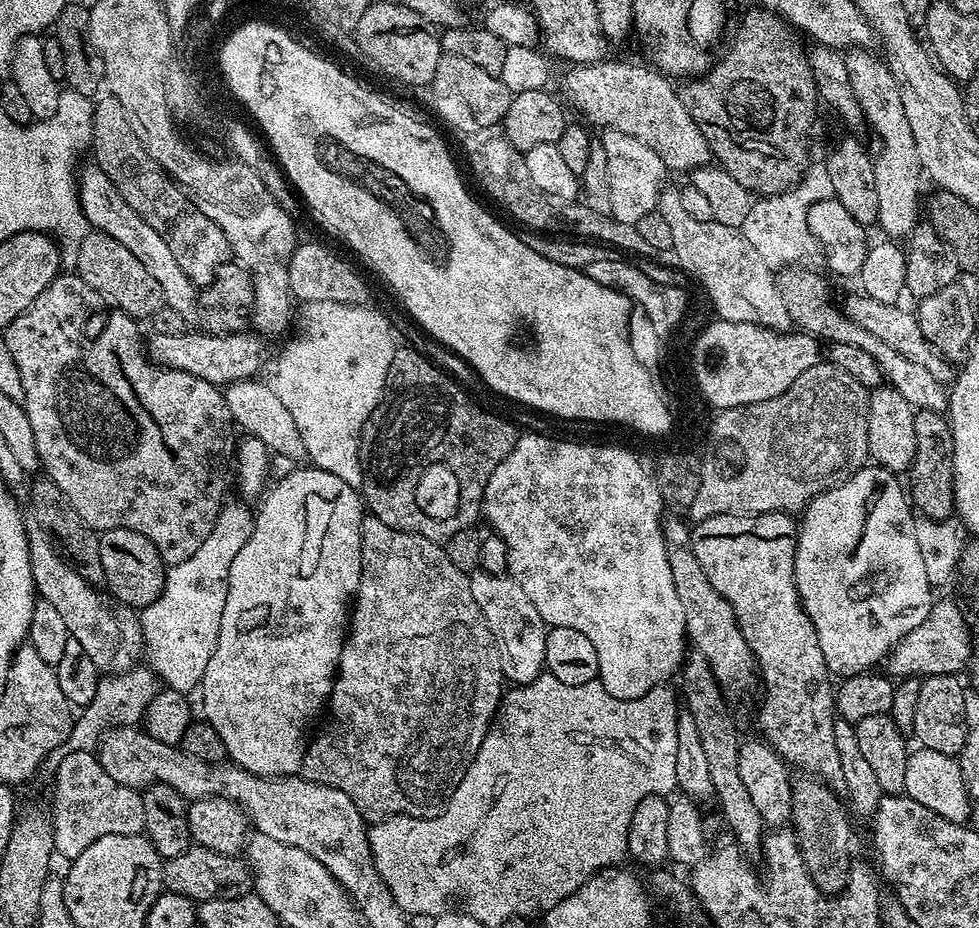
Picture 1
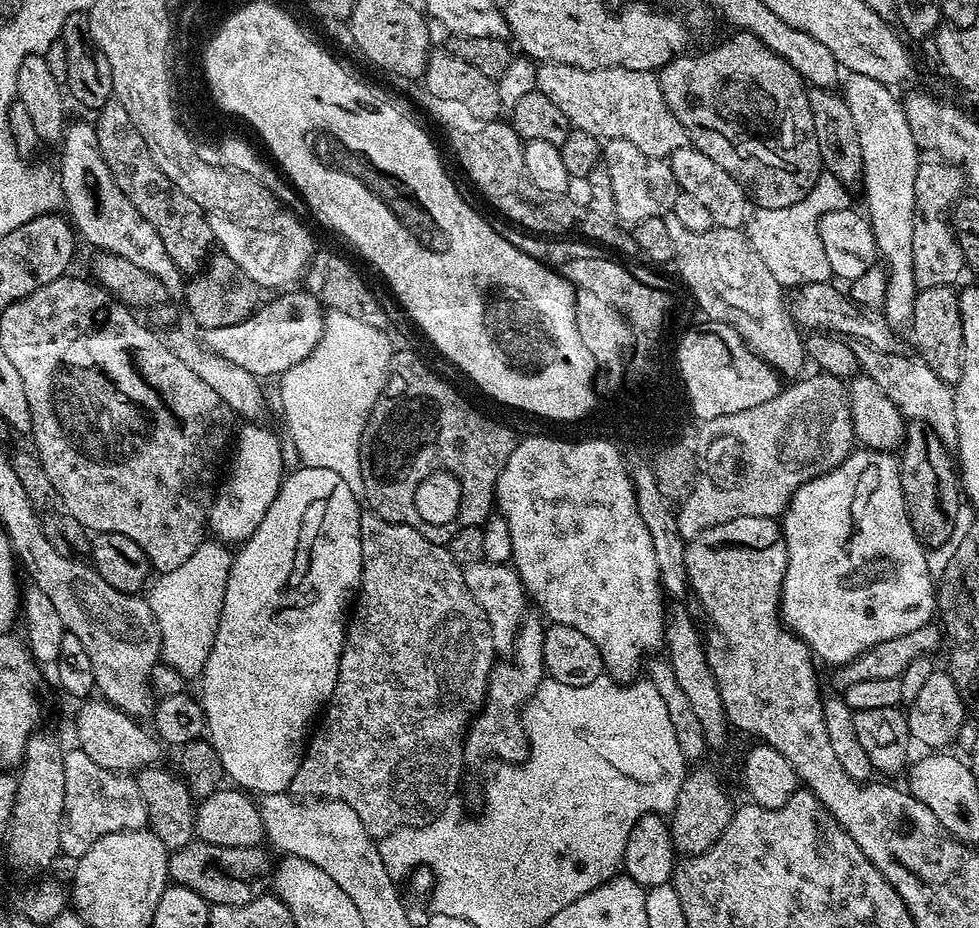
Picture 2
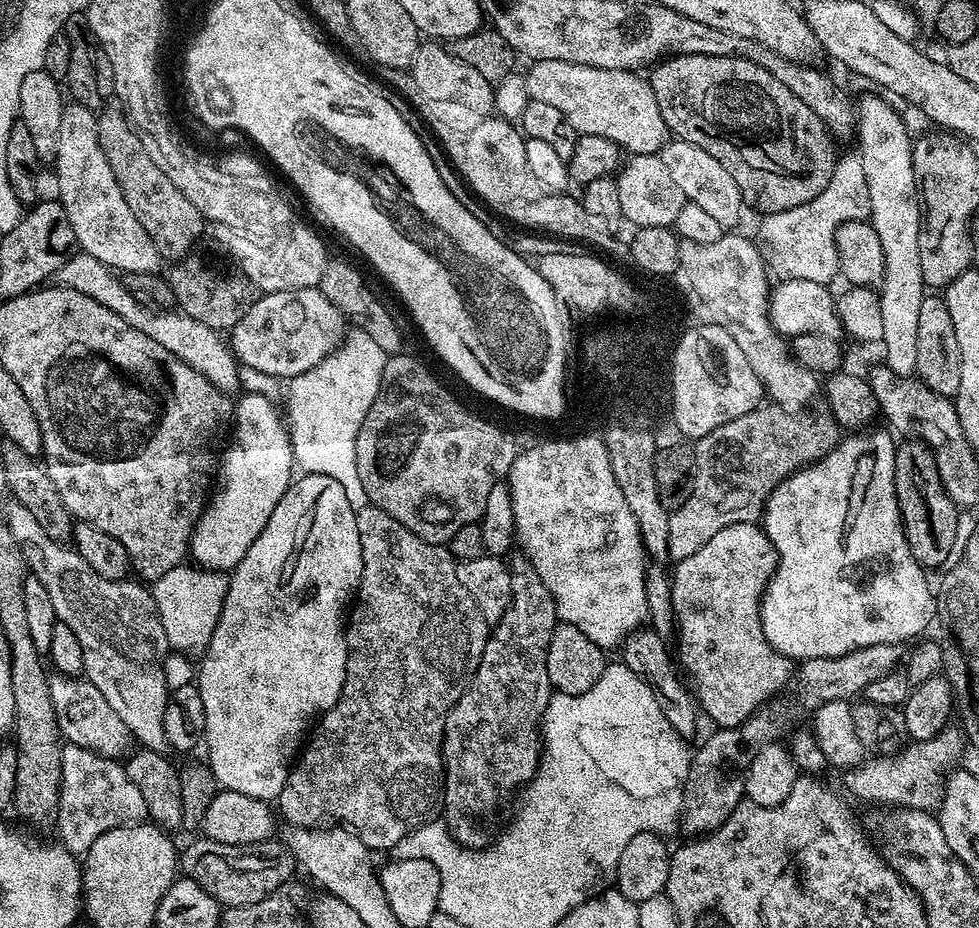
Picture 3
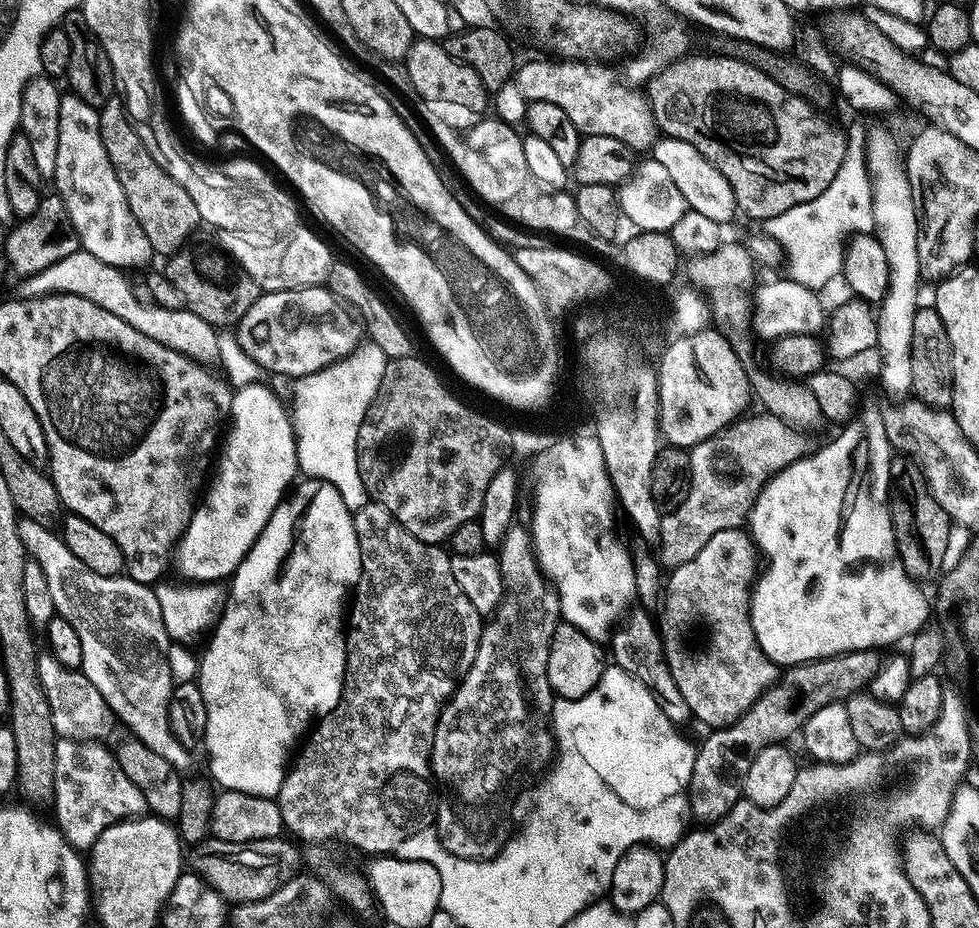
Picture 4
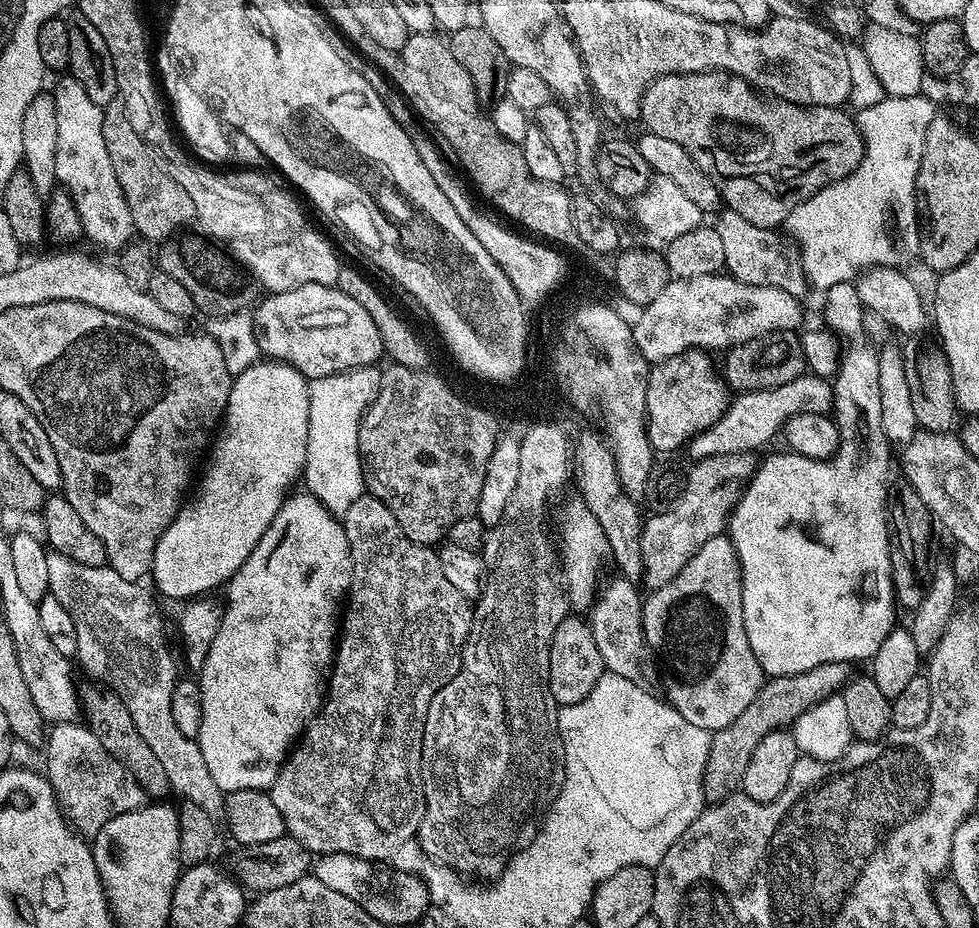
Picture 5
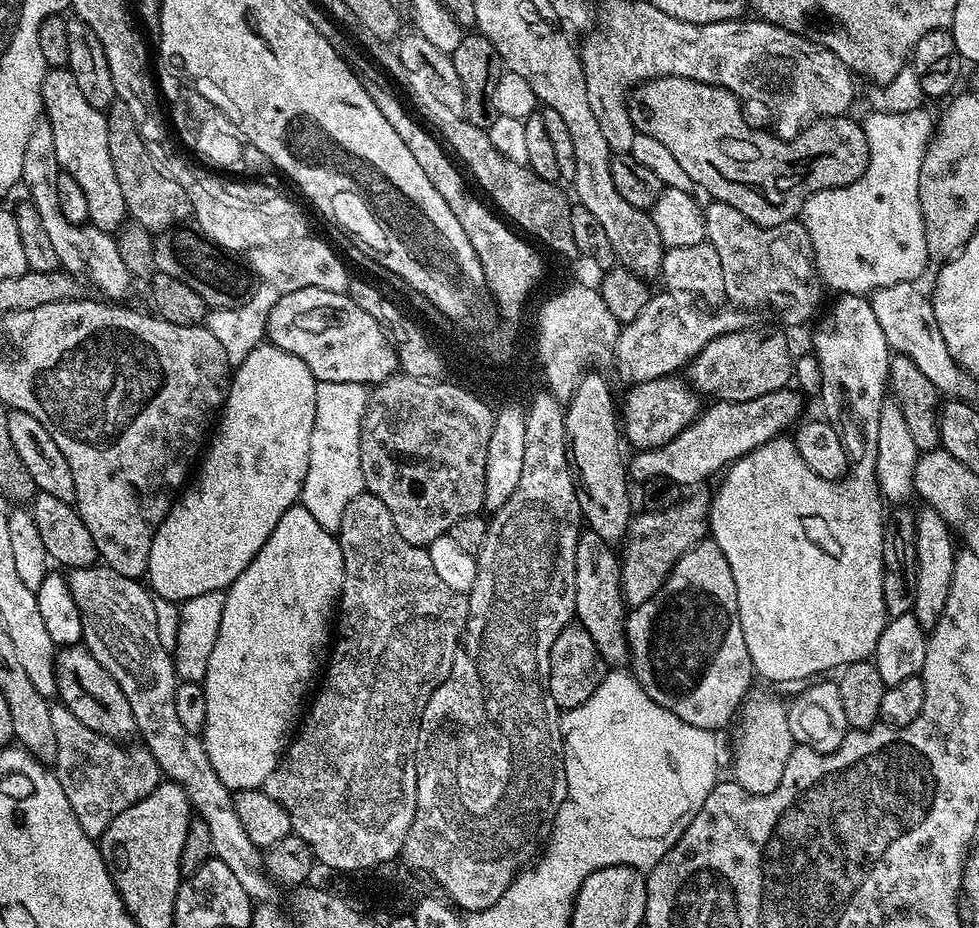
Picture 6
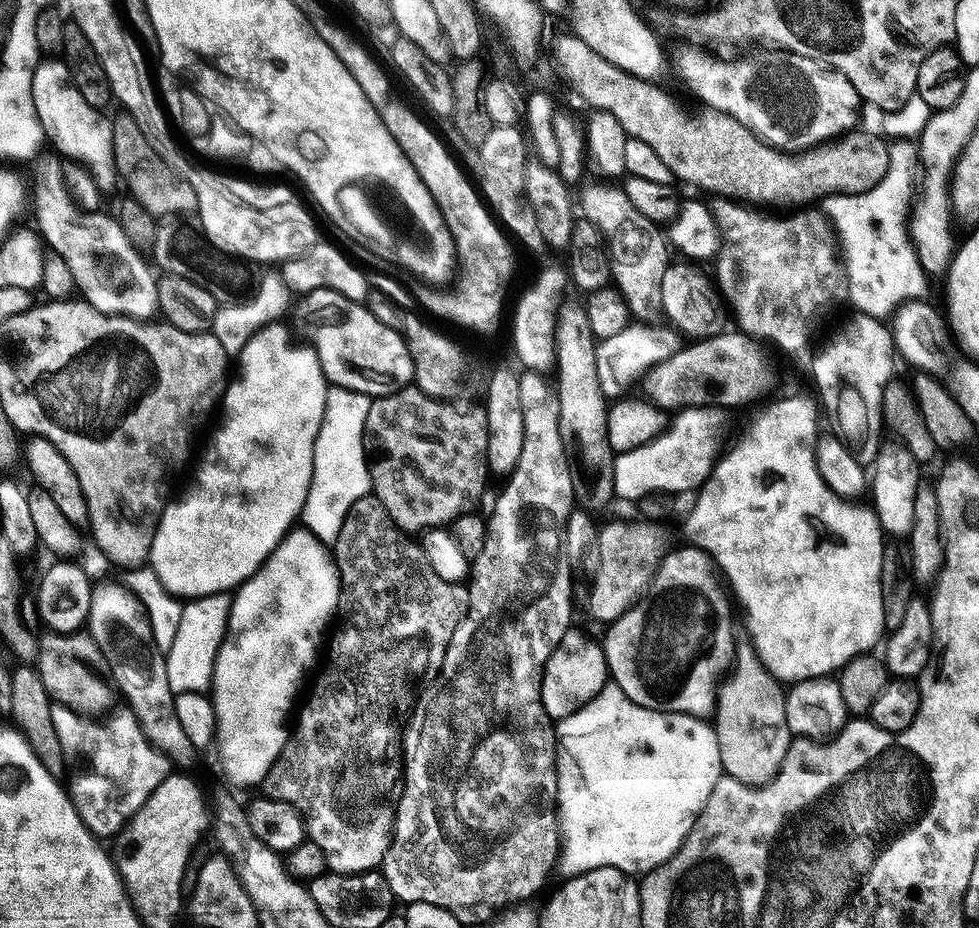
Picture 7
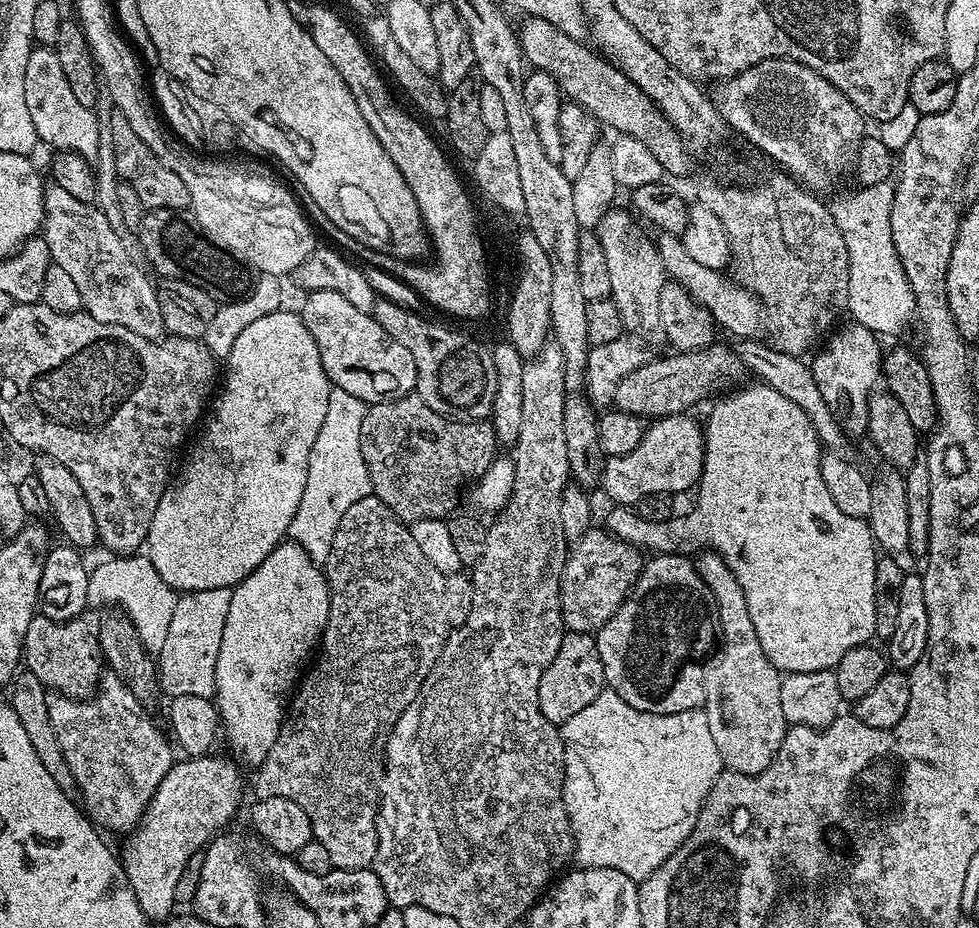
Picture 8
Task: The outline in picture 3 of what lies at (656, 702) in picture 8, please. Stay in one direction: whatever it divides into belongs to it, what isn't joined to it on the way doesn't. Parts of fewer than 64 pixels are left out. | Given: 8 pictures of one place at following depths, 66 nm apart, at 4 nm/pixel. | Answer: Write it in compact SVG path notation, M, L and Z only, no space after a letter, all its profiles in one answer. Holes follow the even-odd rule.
M759 523L735 524L726 526L726 530L718 530L718 534L702 546L702 550L679 561L675 565L676 573L671 573L680 656L689 674L696 679L694 699L699 711L703 715L705 712L716 723L717 729L733 728L746 722L759 708L779 697L780 691L787 684L789 687L793 679L793 661L768 645L760 621L760 603L764 600L772 575L776 573L777 563L776 548Z

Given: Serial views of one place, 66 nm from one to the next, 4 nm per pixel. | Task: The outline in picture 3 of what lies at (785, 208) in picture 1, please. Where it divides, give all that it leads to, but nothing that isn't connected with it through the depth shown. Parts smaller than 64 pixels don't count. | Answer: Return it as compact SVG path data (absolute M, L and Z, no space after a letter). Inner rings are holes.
M852 150L839 157L832 175L832 183L810 202L794 206L794 210L769 212L760 224L763 247L772 251L776 268L781 277L789 280L805 280L827 285L828 280L837 279L840 256L836 249L836 231L852 220L867 221L871 214L870 194L866 190L863 164L859 151Z

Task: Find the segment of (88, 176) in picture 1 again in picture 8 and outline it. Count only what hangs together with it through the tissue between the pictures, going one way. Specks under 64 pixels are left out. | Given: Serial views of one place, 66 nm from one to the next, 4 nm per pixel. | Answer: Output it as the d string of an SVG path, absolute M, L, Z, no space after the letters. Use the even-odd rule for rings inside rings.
M33 47L30 58L24 62L24 85L26 86L26 108L34 122L34 130L41 141L49 140L53 149L77 152L86 159L95 161L100 155L100 124L96 112L82 106L66 82L66 74L58 62L58 54L51 48Z

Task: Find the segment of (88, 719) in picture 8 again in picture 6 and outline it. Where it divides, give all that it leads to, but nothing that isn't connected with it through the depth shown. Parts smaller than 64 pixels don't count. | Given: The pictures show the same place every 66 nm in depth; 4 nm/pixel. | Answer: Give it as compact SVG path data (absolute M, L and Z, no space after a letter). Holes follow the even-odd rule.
M53 707L52 717L54 738L58 742L58 754L54 765L56 777L62 790L66 790L66 798L70 802L70 810L74 810L74 818L78 818L78 826L82 826L87 836L99 838L108 829L110 822L114 822L114 818L122 814L122 810L146 798L162 783L161 770L147 748L137 746L133 752L127 752L123 743L108 740L102 734L94 734L94 730L82 726L82 722L78 722L78 718L74 718L74 714L70 714L66 707Z

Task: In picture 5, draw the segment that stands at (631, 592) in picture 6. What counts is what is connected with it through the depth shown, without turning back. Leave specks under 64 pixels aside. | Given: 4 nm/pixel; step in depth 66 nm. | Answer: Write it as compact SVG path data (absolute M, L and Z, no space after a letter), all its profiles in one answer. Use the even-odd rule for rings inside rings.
M751 452L708 456L697 461L692 473L687 473L684 492L665 512L651 513L640 529L642 538L642 566L644 567L643 587L655 590L666 586L710 542L710 538L725 531L733 508L744 494L749 480L756 473L758 460Z

